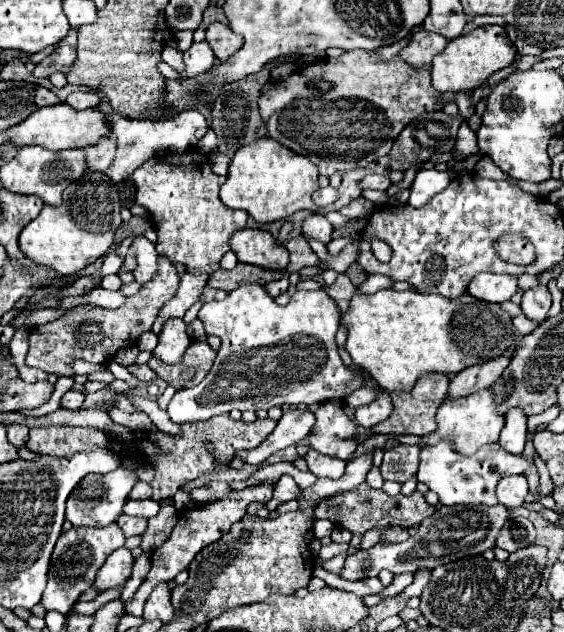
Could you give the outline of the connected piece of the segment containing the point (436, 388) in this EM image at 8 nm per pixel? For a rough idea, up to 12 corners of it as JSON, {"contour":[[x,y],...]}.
{"contour":[[421,376],[377,434],[425,436],[435,430],[449,378]]}

